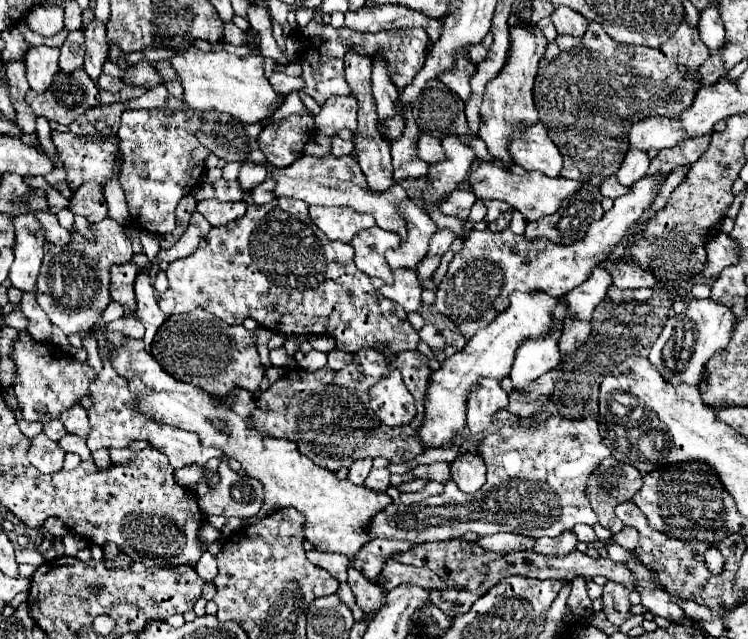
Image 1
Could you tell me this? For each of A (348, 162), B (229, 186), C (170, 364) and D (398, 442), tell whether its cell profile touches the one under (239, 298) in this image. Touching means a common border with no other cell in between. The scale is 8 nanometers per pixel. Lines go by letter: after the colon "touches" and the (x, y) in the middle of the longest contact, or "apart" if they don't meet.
A: touches (294, 198)
B: touches (240, 188)
C: touches (207, 311)
D: touches (384, 359)

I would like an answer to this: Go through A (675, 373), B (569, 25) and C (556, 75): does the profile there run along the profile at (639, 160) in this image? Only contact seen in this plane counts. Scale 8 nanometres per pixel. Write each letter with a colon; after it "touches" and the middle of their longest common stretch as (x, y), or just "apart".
A: apart
B: apart
C: touches (622, 161)

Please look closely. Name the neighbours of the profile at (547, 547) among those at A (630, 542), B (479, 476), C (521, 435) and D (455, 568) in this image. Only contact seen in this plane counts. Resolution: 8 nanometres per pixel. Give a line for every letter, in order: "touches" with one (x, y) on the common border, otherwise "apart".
A: apart
B: apart
C: touches (555, 536)
D: touches (552, 554)

